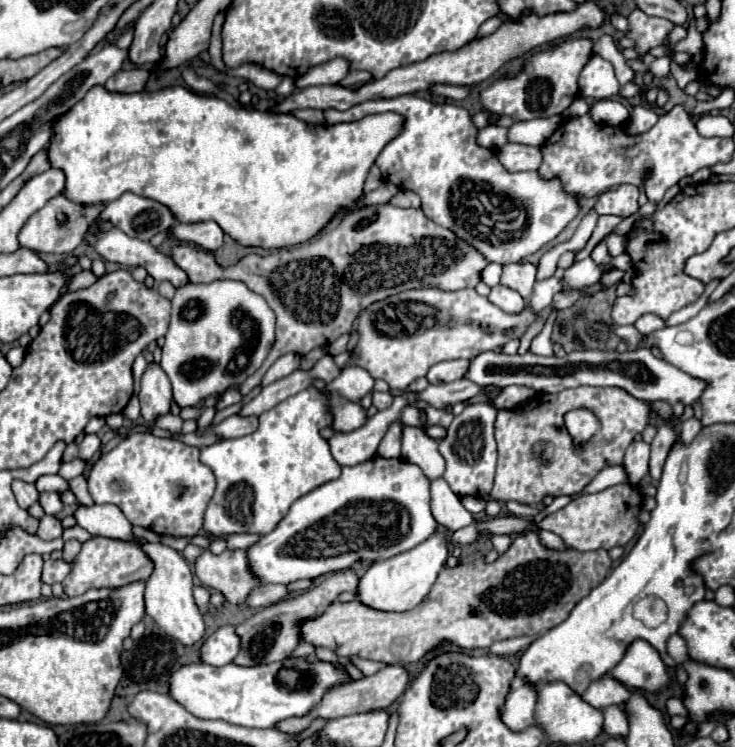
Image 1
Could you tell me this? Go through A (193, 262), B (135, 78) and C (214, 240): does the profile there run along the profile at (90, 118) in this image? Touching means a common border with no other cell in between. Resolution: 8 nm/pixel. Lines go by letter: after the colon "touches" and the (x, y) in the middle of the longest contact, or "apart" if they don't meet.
A: touches (296, 244)
B: touches (121, 92)
C: touches (204, 221)

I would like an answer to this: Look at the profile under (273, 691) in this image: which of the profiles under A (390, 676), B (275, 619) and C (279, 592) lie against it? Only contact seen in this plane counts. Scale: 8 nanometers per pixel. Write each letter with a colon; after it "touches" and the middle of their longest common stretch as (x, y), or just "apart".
A: touches (313, 706)
B: touches (258, 664)
C: apart

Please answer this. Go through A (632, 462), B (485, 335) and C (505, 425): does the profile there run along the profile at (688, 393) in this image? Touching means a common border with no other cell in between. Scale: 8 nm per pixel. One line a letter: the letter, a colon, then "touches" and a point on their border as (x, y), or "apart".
A: apart
B: touches (484, 351)
C: touches (596, 386)

